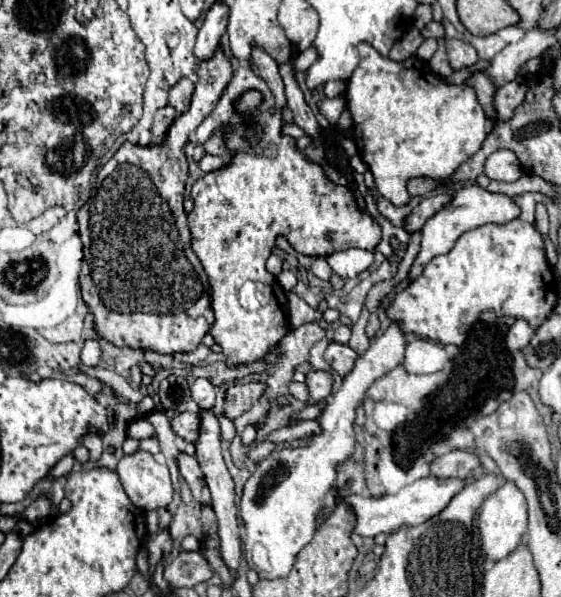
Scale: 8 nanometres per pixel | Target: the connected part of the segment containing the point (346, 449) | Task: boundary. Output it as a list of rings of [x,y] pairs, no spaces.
[[[392,321],[384,335],[376,337],[370,349],[358,357],[352,375],[344,379],[342,387],[328,397],[326,407],[318,417],[322,431],[312,435],[306,447],[278,449],[266,459],[258,461],[256,471],[244,485],[240,515],[246,527],[244,553],[248,567],[254,569],[262,579],[278,579],[288,575],[300,549],[312,541],[316,533],[316,517],[324,509],[328,493],[334,489],[338,465],[346,463],[354,453],[356,409],[362,405],[368,387],[404,361],[404,349],[406,335],[402,325]]]

